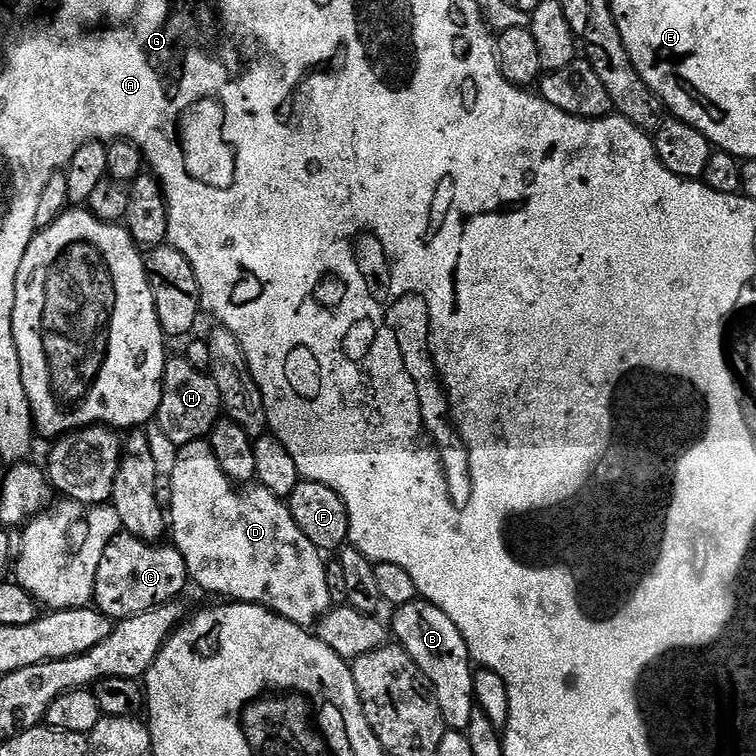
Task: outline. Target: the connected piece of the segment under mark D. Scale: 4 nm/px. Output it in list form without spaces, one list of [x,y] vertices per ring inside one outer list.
[[[207,439],[195,440],[179,449],[170,481],[172,481],[170,540],[172,536],[171,543],[180,551],[182,558],[186,558],[186,570],[193,585],[197,584],[198,587],[205,588],[206,591],[213,592],[216,596],[224,596],[220,598],[227,598],[232,602],[261,604],[263,608],[271,608],[273,612],[278,612],[281,616],[289,618],[301,618],[300,616],[306,615],[311,608],[321,607],[320,609],[323,609],[325,607],[324,600],[328,600],[332,596],[331,590],[328,589],[328,572],[324,569],[325,557],[320,549],[314,546],[314,542],[310,542],[310,538],[306,538],[306,534],[302,534],[302,530],[298,530],[298,522],[294,522],[287,503],[281,497],[270,494],[270,490],[259,486],[252,486],[247,490],[238,490],[233,480],[224,473],[222,466],[218,466],[218,458],[214,458],[214,450]]]

